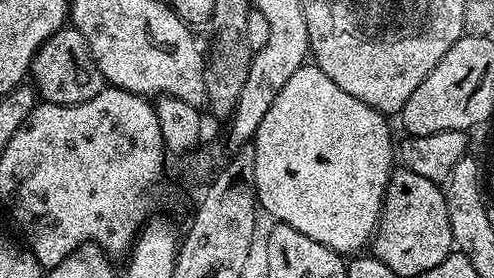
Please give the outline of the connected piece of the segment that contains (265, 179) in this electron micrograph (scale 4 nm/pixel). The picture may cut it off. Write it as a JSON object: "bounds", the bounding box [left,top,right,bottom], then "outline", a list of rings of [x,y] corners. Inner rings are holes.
{"bounds":[254,64,397,256],"outline":[[[304,64],[289,76],[289,84],[277,92],[277,100],[273,100],[273,108],[265,112],[265,120],[261,120],[261,128],[257,128],[254,136],[256,146],[256,166],[255,166],[255,196],[260,207],[263,206],[272,214],[275,222],[289,224],[289,228],[297,228],[297,232],[305,232],[312,240],[317,240],[317,244],[325,244],[325,248],[336,250],[338,254],[344,256],[355,256],[359,250],[368,245],[375,236],[375,227],[379,224],[379,218],[383,214],[383,197],[387,194],[387,182],[391,179],[391,171],[397,162],[397,146],[391,143],[391,130],[387,127],[388,119],[379,110],[369,108],[369,104],[361,104],[349,92],[344,92],[342,88],[337,88],[325,72],[321,72],[314,64]]]}

